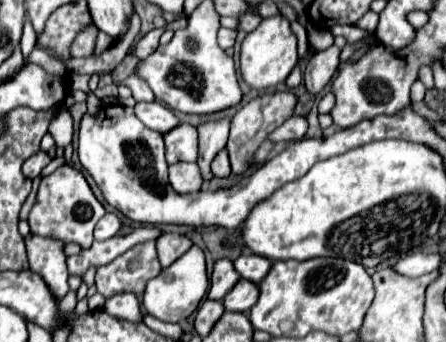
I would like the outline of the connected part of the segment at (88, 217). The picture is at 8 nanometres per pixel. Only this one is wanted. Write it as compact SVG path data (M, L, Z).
M63 164L41 180L37 202L29 214L29 226L33 234L51 236L63 242L79 242L81 248L89 248L93 242L93 228L103 214L105 208L93 196L81 170L73 168L71 164Z

